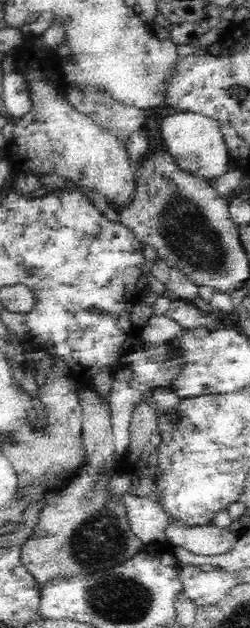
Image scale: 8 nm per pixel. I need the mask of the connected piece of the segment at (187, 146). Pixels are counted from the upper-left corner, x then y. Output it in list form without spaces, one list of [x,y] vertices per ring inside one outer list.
[[[176,111],[174,114],[168,114],[160,122],[158,136],[164,142],[165,151],[174,158],[174,165],[180,171],[207,180],[219,177],[226,171],[226,164],[230,160],[229,150],[218,122],[210,117],[195,112]]]

